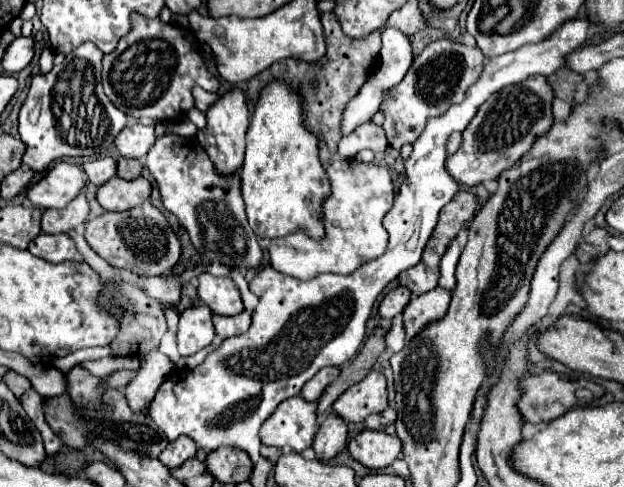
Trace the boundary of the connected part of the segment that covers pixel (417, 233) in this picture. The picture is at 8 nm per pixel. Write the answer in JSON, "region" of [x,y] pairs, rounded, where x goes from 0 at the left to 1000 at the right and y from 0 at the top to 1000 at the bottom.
{"region":[[[929,33],[929,37],[923,37],[923,41],[910,41],[910,49],[901,49],[901,57],[891,57],[891,66],[885,66],[885,74],[878,74],[878,82],[865,82],[865,90],[846,90],[846,94],[840,94],[840,99],[830,99],[827,107],[811,107],[811,111],[782,119],[782,123],[779,123],[779,136],[776,136],[776,148],[772,148],[772,156],[769,156],[769,164],[750,185],[747,205],[744,205],[740,214],[724,218],[712,238],[686,246],[683,267],[679,267],[679,271],[673,275],[673,283],[663,292],[663,312],[660,312],[660,320],[651,329],[651,366],[647,366],[647,374],[641,378],[641,394],[635,398],[635,411],[631,411],[631,419],[628,419],[628,431],[622,435],[622,444],[615,444],[615,468],[622,468],[622,480],[625,480],[622,509],[615,513],[615,526],[606,526],[603,534],[593,534],[590,542],[580,542],[571,559],[564,559],[564,563],[558,563],[558,567],[522,559],[522,563],[513,563],[513,567],[506,567],[506,571],[500,571],[500,575],[478,575],[478,571],[471,571],[471,567],[455,567],[452,559],[442,559],[433,542],[420,546],[420,550],[410,559],[410,567],[404,571],[404,579],[397,583],[397,587],[401,587],[401,600],[413,608],[413,628],[410,628],[410,641],[404,645],[404,669],[401,669],[401,678],[391,682],[391,686],[385,686],[385,690],[375,690],[375,694],[359,698],[356,710],[353,710],[346,723],[340,723],[340,727],[337,727],[321,752],[314,752],[311,760],[295,760],[292,768],[288,768],[288,760],[279,760],[279,764],[269,772],[269,780],[263,780],[263,789],[253,797],[250,813],[244,817],[244,830],[237,830],[237,838],[234,838],[237,858],[244,858],[244,862],[253,871],[253,879],[269,895],[269,903],[282,903],[288,891],[298,891],[298,895],[304,895],[327,928],[346,924],[349,912],[356,912],[356,916],[378,916],[378,920],[397,928],[397,936],[401,936],[404,945],[413,945],[413,936],[417,936],[417,895],[413,895],[413,883],[417,883],[417,875],[423,871],[423,862],[442,842],[442,834],[446,834],[452,821],[458,821],[458,817],[465,817],[465,813],[478,813],[481,801],[484,801],[484,793],[487,793],[513,756],[519,756],[519,752],[548,752],[551,743],[558,743],[558,739],[564,739],[564,735],[571,731],[571,723],[577,719],[577,710],[580,710],[580,702],[583,702],[587,657],[593,653],[593,641],[596,641],[596,628],[599,628],[606,604],[609,604],[609,600],[612,600],[612,595],[615,595],[615,591],[644,559],[644,554],[654,554],[654,550],[660,550],[660,546],[667,546],[667,542],[673,538],[673,526],[676,526],[676,517],[679,517],[679,505],[683,505],[686,489],[692,485],[696,464],[699,464],[699,456],[702,456],[702,435],[724,411],[724,402],[728,402],[728,398],[734,394],[734,386],[737,386],[734,374],[718,357],[718,349],[715,349],[715,341],[712,341],[712,337],[715,337],[715,287],[718,287],[718,279],[721,279],[728,267],[744,267],[744,263],[753,255],[753,246],[760,242],[763,222],[766,222],[785,193],[798,189],[804,177],[830,172],[830,168],[843,164],[846,156],[856,156],[856,152],[881,156],[885,148],[891,148],[891,144],[904,131],[904,115],[910,115],[917,103],[923,103],[926,94],[933,94],[933,90],[942,82],[942,74],[949,70],[949,57],[952,57],[952,45],[946,45],[939,33]]]}

